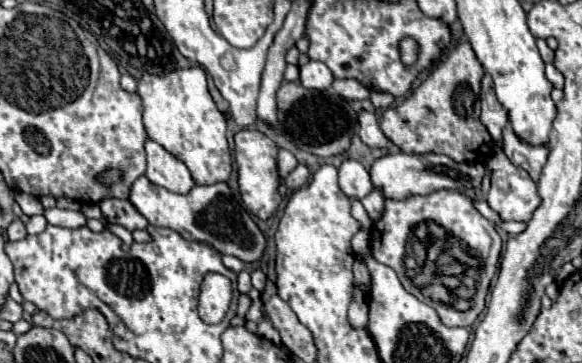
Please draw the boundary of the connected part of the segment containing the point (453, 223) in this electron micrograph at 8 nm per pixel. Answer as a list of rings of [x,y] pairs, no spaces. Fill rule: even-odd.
[[[439,190],[439,192],[429,194],[429,196],[407,198],[405,202],[385,202],[383,216],[371,228],[371,252],[381,264],[385,264],[385,266],[389,266],[389,268],[393,268],[397,272],[397,276],[399,276],[399,280],[401,280],[401,284],[403,284],[403,288],[407,292],[417,296],[421,302],[433,306],[437,310],[437,314],[439,314],[441,322],[445,322],[445,326],[465,326],[465,328],[469,328],[475,322],[475,318],[481,314],[481,310],[485,306],[485,296],[487,296],[487,290],[489,290],[489,282],[497,272],[497,262],[499,262],[499,252],[501,252],[501,236],[497,234],[495,226],[477,212],[477,208],[473,206],[473,200],[469,196],[465,196],[465,194],[457,192],[457,190]],[[425,220],[437,222],[439,226],[449,230],[453,236],[457,236],[461,242],[465,242],[469,246],[469,250],[477,252],[481,282],[477,286],[477,294],[473,296],[473,304],[465,312],[455,310],[453,306],[447,306],[443,302],[433,302],[431,298],[425,298],[421,294],[421,290],[415,288],[415,284],[405,274],[403,256],[405,256],[405,246],[407,246],[409,232],[411,232],[411,228],[415,224],[425,222]]]

